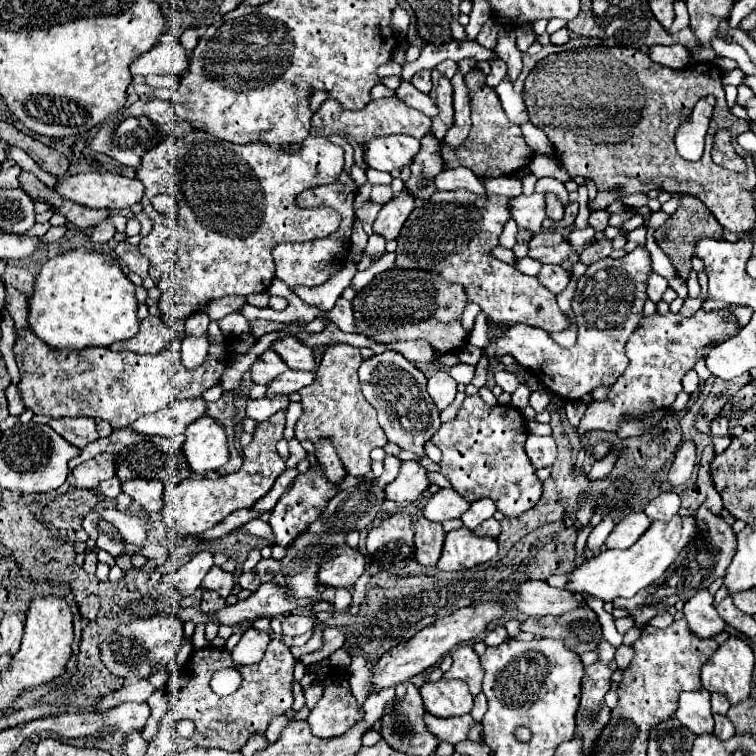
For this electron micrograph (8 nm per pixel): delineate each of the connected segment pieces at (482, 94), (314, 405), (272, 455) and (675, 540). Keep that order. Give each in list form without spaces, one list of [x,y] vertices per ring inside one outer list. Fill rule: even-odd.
[[[477,84],[469,88],[469,100],[471,100],[471,132],[465,140],[465,144],[459,150],[451,150],[447,146],[441,148],[441,156],[447,162],[447,168],[459,168],[465,166],[477,176],[511,176],[517,170],[529,166],[533,160],[533,150],[523,138],[523,132],[519,126],[511,124],[501,108],[501,102],[493,88],[485,84]]]
[[[349,344],[329,346],[323,354],[323,360],[315,372],[313,384],[301,390],[303,414],[295,425],[294,433],[297,440],[319,440],[321,436],[331,436],[333,446],[343,462],[347,474],[365,476],[371,472],[369,452],[377,446],[385,446],[387,438],[377,424],[377,412],[361,394],[361,384],[357,378],[357,370],[363,358],[359,348]]]
[[[277,412],[265,422],[259,422],[253,432],[253,442],[245,446],[245,458],[239,472],[215,478],[215,480],[209,480],[209,478],[181,480],[173,488],[167,488],[163,492],[165,504],[161,508],[161,516],[169,530],[171,544],[177,544],[177,540],[197,536],[213,528],[233,510],[251,508],[261,496],[265,496],[271,490],[277,476],[285,470],[285,460],[281,460],[279,452],[275,450],[275,444],[283,438],[283,428],[285,428],[285,412]]]
[[[673,516],[673,520],[669,522],[653,522],[651,528],[629,550],[605,550],[587,558],[569,574],[565,590],[571,594],[585,594],[603,602],[613,602],[615,598],[631,598],[641,588],[653,584],[657,578],[663,576],[663,572],[675,562],[679,552],[693,540],[697,530],[699,528],[693,516]]]

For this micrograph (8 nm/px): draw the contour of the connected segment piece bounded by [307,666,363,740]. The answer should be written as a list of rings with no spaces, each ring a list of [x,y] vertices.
[[[323,666],[317,674],[317,680],[323,680],[327,688],[321,702],[315,704],[307,720],[315,736],[329,740],[341,736],[355,722],[359,722],[363,718],[363,710],[357,706],[357,700],[351,694],[347,682],[331,680],[329,668]]]

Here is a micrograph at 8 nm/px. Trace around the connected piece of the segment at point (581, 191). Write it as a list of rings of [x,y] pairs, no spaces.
[[[586,186],[578,187],[578,199],[579,212],[577,218],[575,219],[574,225],[576,228],[586,228],[588,226],[588,218],[590,216],[590,211],[588,208],[588,191]]]

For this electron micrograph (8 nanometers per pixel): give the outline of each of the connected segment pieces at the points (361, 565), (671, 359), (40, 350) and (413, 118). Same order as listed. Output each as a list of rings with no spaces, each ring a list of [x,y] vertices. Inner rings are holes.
[[[341,544],[341,548],[333,548],[333,556],[321,564],[321,572],[317,578],[323,584],[341,588],[351,586],[365,570],[365,558],[359,550],[351,550],[351,546]]]
[[[697,310],[691,318],[671,312],[667,314],[655,312],[653,316],[643,316],[641,324],[637,326],[637,332],[633,332],[633,336],[629,336],[627,340],[627,358],[629,358],[627,370],[609,388],[605,400],[601,402],[593,400],[587,406],[585,416],[581,418],[579,424],[579,434],[589,430],[615,432],[621,416],[625,414],[639,416],[643,412],[669,408],[675,402],[677,394],[683,390],[681,378],[689,370],[693,370],[697,360],[705,358],[707,348],[719,344],[721,340],[733,338],[741,330],[741,324],[737,320],[727,320],[729,316],[731,316],[729,310],[715,310],[715,312]]]
[[[31,330],[15,332],[15,362],[21,372],[19,394],[33,414],[89,416],[111,422],[115,430],[131,426],[137,418],[157,412],[169,402],[199,398],[201,392],[219,384],[219,376],[227,364],[227,344],[213,344],[209,358],[201,368],[185,368],[179,358],[177,342],[155,356],[135,352],[113,352],[109,348],[83,348],[79,352],[49,350]]]
[[[397,96],[391,98],[381,98],[381,100],[373,100],[369,102],[363,110],[357,112],[349,112],[349,110],[339,110],[339,104],[333,100],[333,112],[327,114],[327,122],[325,122],[325,132],[319,136],[329,136],[331,132],[339,132],[341,136],[345,136],[351,144],[359,144],[363,146],[365,142],[379,138],[379,136],[387,136],[387,134],[409,134],[413,138],[421,138],[429,132],[431,126],[431,118],[427,118],[425,114],[417,112],[415,108],[409,108],[407,104],[403,104]]]

